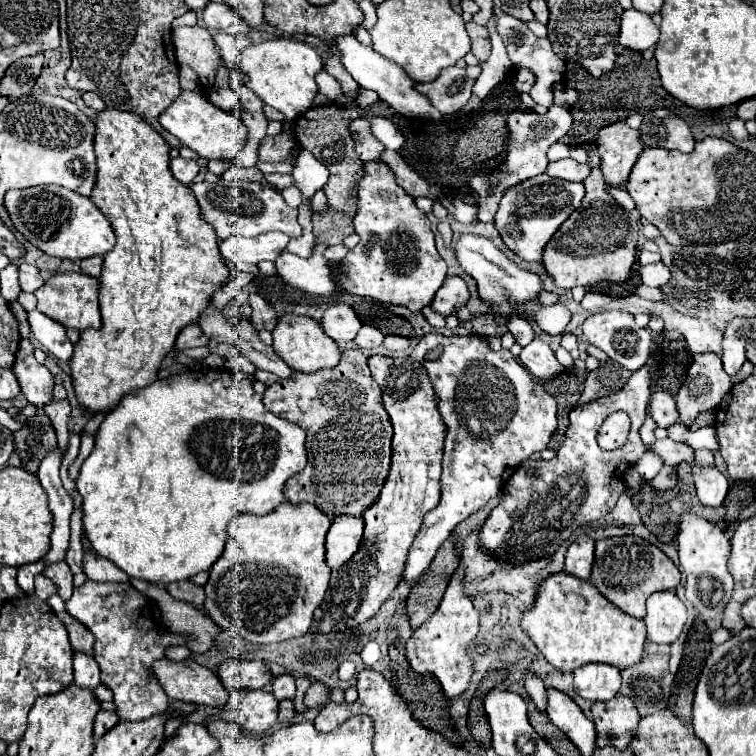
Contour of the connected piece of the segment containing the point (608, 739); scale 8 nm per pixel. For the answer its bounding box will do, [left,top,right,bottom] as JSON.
[592,695,640,749]

